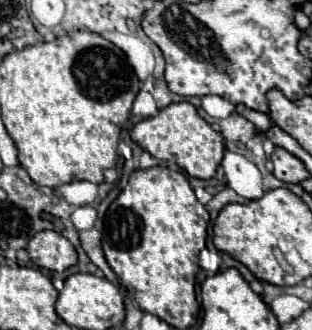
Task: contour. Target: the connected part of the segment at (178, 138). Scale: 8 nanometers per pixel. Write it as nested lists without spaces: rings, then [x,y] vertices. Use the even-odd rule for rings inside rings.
[[[176,102],[160,110],[160,114],[140,120],[132,132],[132,140],[140,144],[146,152],[150,152],[154,158],[168,162],[174,166],[174,162],[194,178],[214,178],[216,168],[222,162],[224,156],[224,138],[220,132],[216,132],[198,112],[190,102]]]

